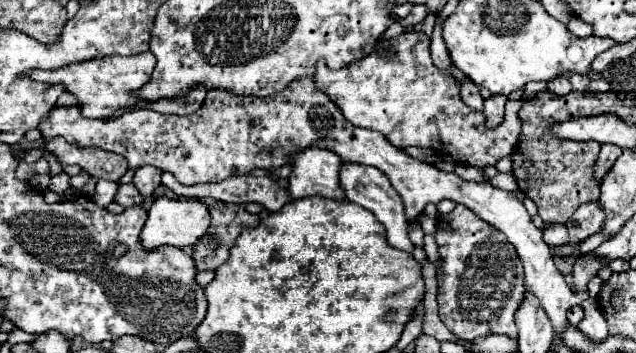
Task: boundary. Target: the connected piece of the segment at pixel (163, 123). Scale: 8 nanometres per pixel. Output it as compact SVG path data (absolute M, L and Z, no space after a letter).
M302 77L298 81L292 81L282 93L270 95L266 99L260 97L242 97L242 95L234 95L234 93L226 93L226 91L208 91L208 97L204 101L204 105L192 113L192 115L162 115L156 113L152 109L132 109L126 111L122 117L112 119L112 121L102 121L102 119L86 119L78 113L78 107L56 107L54 111L50 111L50 115L40 121L38 125L42 137L46 141L54 139L54 137L64 137L68 143L78 145L78 147L102 147L106 151L112 153L120 153L128 159L132 169L138 169L142 165L154 165L160 171L168 171L172 173L182 185L196 185L196 183L216 183L216 181L224 181L232 175L246 175L252 169L278 169L284 163L288 163L288 159L292 157L292 153L302 151L306 147L318 147L318 149L328 149L334 151L336 155L342 157L342 161L356 161L362 165L374 165L376 169L380 169L392 183L392 187L396 189L396 193L402 197L404 201L404 211L406 211L406 219L414 221L426 207L426 203L438 203L442 199L450 199L458 205L468 207L470 211L474 211L482 221L486 221L488 225L496 227L498 231L502 231L506 235L506 239L516 247L518 257L524 265L524 283L526 287L540 299L542 309L548 313L552 327L556 333L562 333L562 329L568 325L566 313L572 305L580 305L582 301L588 299L588 293L574 293L564 277L558 273L550 247L542 241L542 231L538 227L534 227L534 223L530 221L528 211L524 209L522 201L510 193L510 191L502 191L498 187L492 187L490 183L474 183L474 181L464 181L460 179L456 173L444 173L440 169L436 169L434 165L422 163L418 159L412 159L410 155L406 155L400 149L394 149L394 145L390 145L382 133L374 133L370 129L358 129L354 125L350 125L342 113L338 113L338 107L324 95L318 93L314 89L314 79L312 77Z

